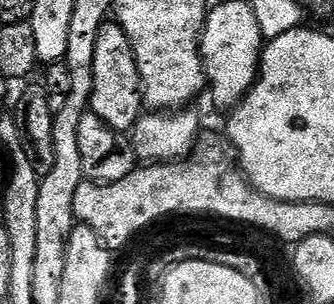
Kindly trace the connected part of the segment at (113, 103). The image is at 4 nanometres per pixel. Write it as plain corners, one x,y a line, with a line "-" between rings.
106,22
95,41
95,66
93,67
93,93
89,106
107,126
117,132
129,134
143,115
141,75
127,34
116,22

